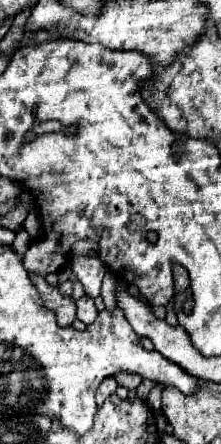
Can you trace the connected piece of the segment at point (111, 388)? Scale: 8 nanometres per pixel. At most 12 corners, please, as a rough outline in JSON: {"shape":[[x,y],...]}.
{"shape":[[106,377],[96,391],[98,407],[116,391],[114,377]]}

